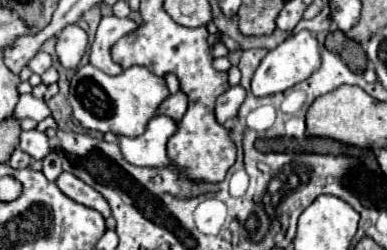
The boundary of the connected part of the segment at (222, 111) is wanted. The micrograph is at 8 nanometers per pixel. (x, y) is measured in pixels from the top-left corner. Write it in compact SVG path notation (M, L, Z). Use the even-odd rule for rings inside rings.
M241 85L229 87L217 99L217 105L215 105L215 117L217 117L217 121L225 123L229 117L235 117L243 101L245 101L245 89Z

